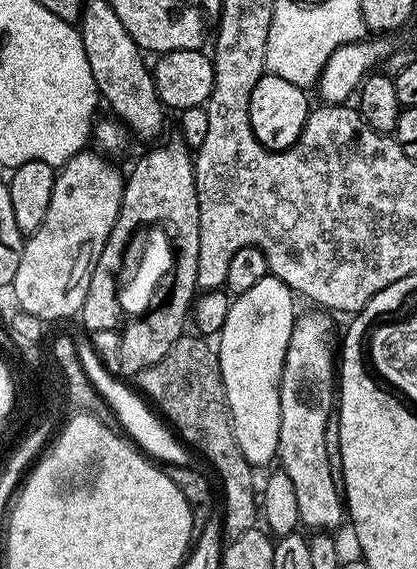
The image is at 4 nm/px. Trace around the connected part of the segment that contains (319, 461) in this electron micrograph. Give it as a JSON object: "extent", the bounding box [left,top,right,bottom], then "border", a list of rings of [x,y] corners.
{"extent":[277,311,343,531],"border":[[[313,311],[317,313],[305,313],[296,318],[291,331],[291,343],[287,343],[287,355],[283,363],[283,375],[281,376],[281,394],[279,395],[279,411],[281,418],[279,419],[279,447],[277,448],[277,457],[279,458],[280,468],[285,470],[287,476],[291,479],[292,486],[295,487],[295,500],[299,503],[299,515],[301,516],[301,525],[304,528],[313,530],[309,531],[333,531],[340,521],[343,521],[343,494],[335,489],[334,480],[331,479],[330,464],[327,461],[326,452],[326,424],[329,416],[335,413],[335,398],[339,393],[339,365],[335,360],[335,345],[333,349],[333,321],[334,318],[325,311]]]}

